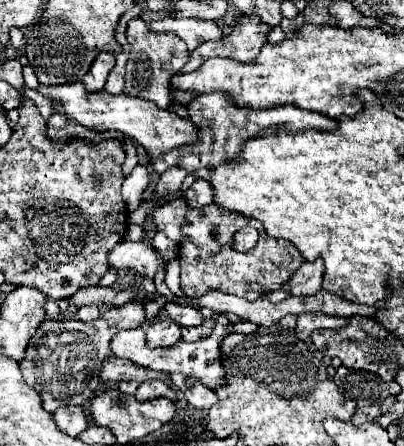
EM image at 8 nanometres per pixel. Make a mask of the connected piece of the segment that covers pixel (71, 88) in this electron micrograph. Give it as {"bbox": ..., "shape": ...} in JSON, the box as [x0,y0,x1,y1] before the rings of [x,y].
{"bbox":[38,82,198,160],"shape":[[[82,82],[60,84],[60,86],[38,84],[38,92],[42,96],[46,96],[52,102],[52,106],[58,102],[66,116],[70,116],[72,120],[80,122],[82,126],[86,126],[90,130],[96,130],[96,132],[118,130],[118,132],[122,132],[130,140],[144,146],[152,160],[174,150],[174,148],[180,148],[184,144],[192,144],[198,140],[198,130],[188,118],[180,118],[170,110],[156,108],[156,104],[152,104],[148,100],[140,100],[140,98],[134,98],[128,94],[110,94],[106,90],[88,92]]]}

